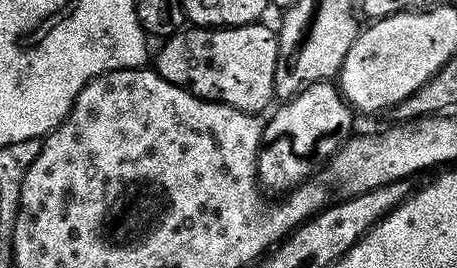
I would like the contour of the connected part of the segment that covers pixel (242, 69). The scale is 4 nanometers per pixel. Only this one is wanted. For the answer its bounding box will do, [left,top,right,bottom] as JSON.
[155,22,278,114]

